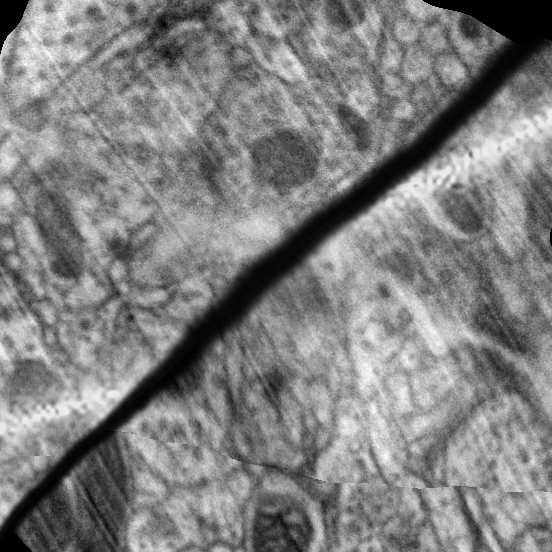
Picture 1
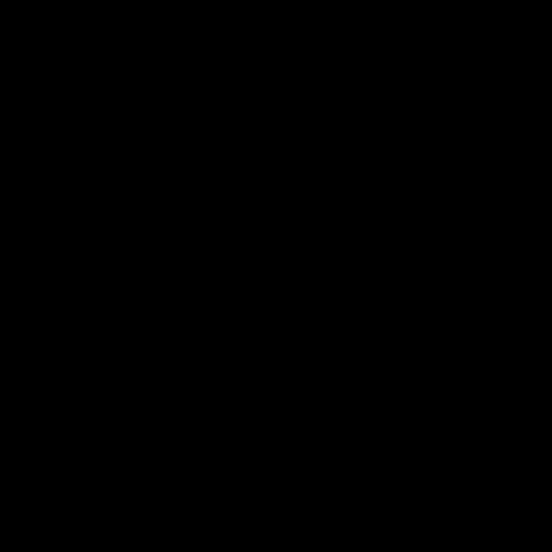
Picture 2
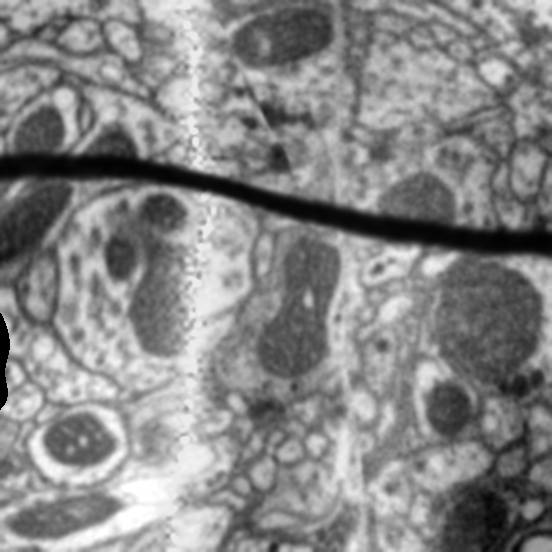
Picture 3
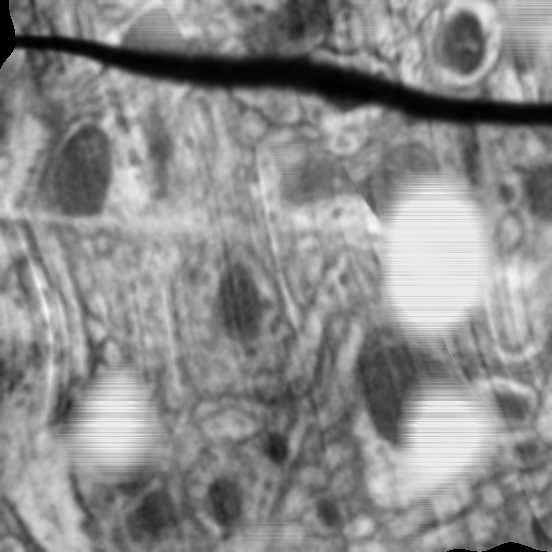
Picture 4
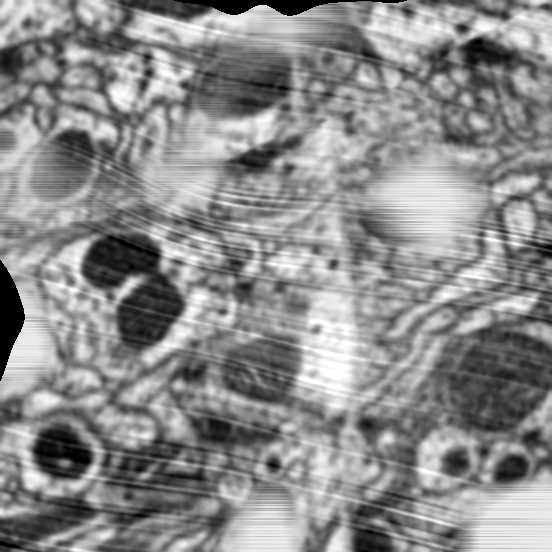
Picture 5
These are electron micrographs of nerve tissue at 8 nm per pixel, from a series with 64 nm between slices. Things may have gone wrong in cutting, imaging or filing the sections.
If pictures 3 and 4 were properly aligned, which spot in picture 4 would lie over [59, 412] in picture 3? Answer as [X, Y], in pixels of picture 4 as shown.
[432, 31]

